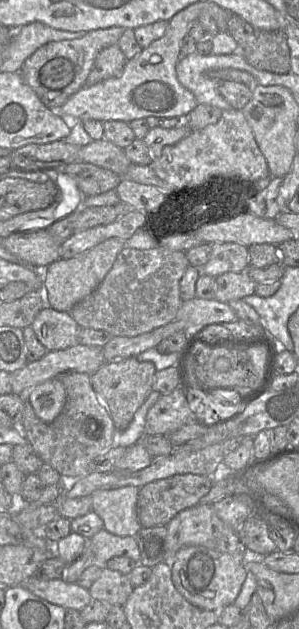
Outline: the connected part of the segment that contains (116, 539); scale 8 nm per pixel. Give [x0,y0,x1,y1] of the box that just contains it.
[90,528,140,567]

